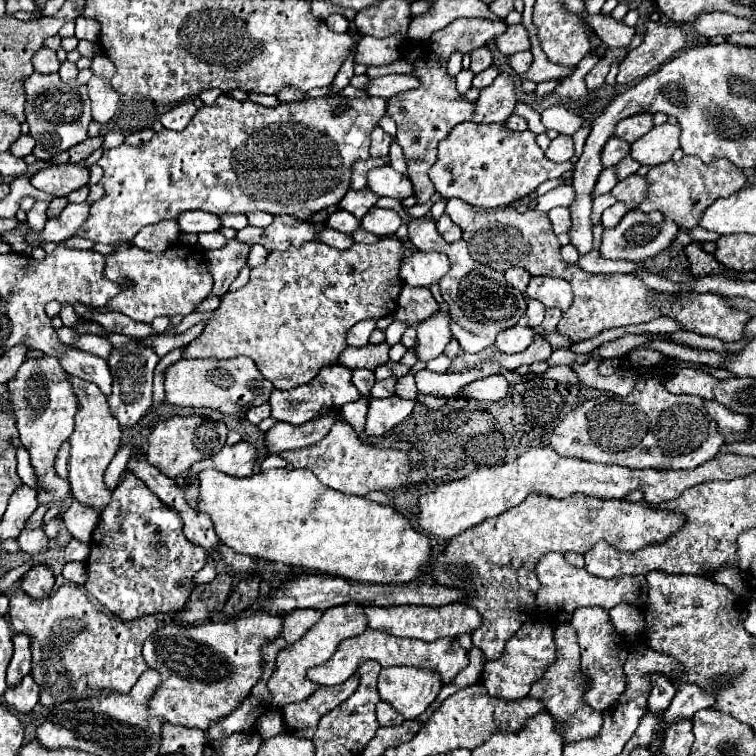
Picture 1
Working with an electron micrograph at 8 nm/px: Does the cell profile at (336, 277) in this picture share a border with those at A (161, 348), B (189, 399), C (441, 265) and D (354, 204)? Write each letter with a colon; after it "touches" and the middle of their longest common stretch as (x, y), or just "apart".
A: touches (196, 337)
B: touches (235, 358)
C: touches (399, 272)
D: apart

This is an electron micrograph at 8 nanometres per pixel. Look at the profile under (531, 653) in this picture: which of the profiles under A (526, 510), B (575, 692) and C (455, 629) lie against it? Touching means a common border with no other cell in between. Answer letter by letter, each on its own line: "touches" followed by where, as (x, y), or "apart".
A: touches (508, 640)
B: touches (550, 663)
C: apart

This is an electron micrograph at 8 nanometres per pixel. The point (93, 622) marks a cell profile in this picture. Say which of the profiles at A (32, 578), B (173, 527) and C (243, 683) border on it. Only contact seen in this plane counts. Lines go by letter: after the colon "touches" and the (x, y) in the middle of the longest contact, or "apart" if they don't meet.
A: touches (33, 598)
B: touches (128, 620)
C: touches (141, 648)

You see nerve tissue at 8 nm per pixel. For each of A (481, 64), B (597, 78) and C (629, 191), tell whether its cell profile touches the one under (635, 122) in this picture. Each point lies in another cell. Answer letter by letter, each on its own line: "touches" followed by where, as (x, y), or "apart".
A: apart
B: apart
C: apart

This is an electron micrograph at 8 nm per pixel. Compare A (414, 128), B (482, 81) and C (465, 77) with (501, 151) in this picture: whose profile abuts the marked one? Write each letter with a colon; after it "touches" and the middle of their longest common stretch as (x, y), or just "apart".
A: touches (437, 152)
B: apart
C: apart

